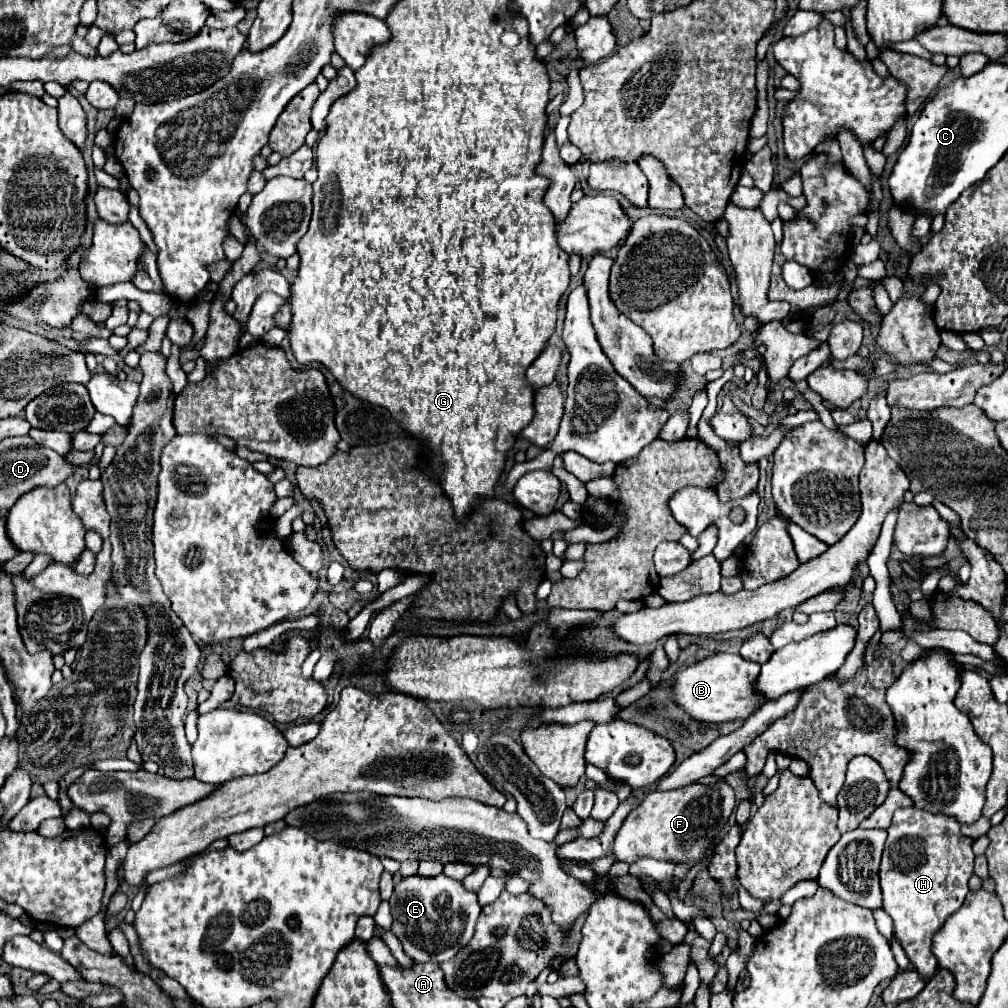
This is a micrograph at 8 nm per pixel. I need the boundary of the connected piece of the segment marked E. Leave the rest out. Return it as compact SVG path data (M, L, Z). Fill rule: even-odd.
M440 874L436 878L420 878L420 876L404 878L400 884L394 886L394 894L390 898L390 908L392 908L392 918L394 918L392 932L404 944L404 952L416 962L438 962L438 964L454 958L458 954L458 950L470 942L470 938L474 936L476 920L480 916L480 906L478 906L476 894L468 892L462 886L462 882L448 878L444 874Z

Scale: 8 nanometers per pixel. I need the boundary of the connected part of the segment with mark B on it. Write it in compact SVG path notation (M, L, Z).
M710 654L674 676L670 684L674 690L674 704L684 708L684 712L698 722L722 724L730 720L744 720L760 706L760 698L754 692L758 672L760 664L744 660L740 654Z

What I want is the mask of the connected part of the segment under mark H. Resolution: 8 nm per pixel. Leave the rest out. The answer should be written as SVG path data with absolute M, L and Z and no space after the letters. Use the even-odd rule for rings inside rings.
M914 806L894 812L892 826L888 828L880 864L884 910L894 920L894 936L898 936L910 962L924 978L938 968L930 950L932 936L962 906L968 894L968 880L974 874L972 842L972 838L960 832L954 818L930 814Z

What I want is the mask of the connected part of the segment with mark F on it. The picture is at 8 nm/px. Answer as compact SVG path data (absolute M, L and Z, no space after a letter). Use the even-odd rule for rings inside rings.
M716 782L712 786L690 784L666 792L654 790L624 820L614 838L614 854L626 864L632 864L644 856L652 856L656 860L676 860L682 864L696 860L722 832L734 808L734 790L726 782Z

